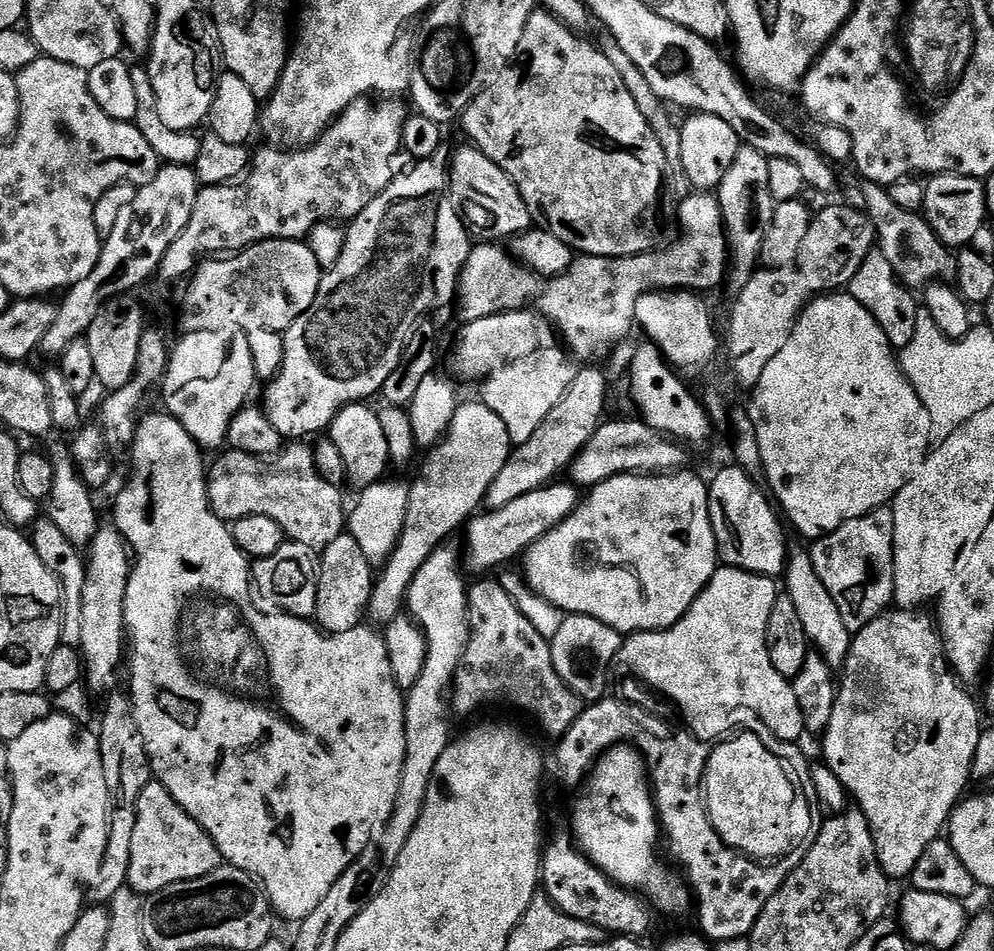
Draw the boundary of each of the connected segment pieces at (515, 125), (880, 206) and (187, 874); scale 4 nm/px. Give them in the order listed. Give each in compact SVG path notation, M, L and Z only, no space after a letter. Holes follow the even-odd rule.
M537 10L530 14L530 18L526 22L526 26L522 30L522 42L520 43L520 50L516 53L514 59L491 81L490 86L485 87L483 92L479 92L475 98L468 103L468 109L464 112L462 117L462 123L464 123L464 132L469 136L471 143L475 147L479 148L482 154L486 154L486 158L490 158L490 162L494 162L498 167L504 171L509 178L514 182L514 186L522 194L522 198L526 202L526 206L530 210L533 221L541 229L548 231L554 237L560 239L562 242L569 245L573 253L583 254L585 256L615 256L617 258L622 256L637 256L643 252L653 251L657 247L658 241L656 239L660 236L660 207L664 204L664 196L666 197L666 157L663 154L662 145L656 137L654 132L650 130L650 126L647 125L646 119L642 118L641 111L638 110L637 103L634 102L633 98L630 98L630 93L626 90L625 83L622 82L622 77L616 70L614 70L613 63L610 62L609 58L600 51L599 47L595 43L591 44L591 39L578 36L576 33L571 32L566 25L560 20L557 20L551 12L547 10Z
M865 183L863 211L873 224L876 232L875 243L878 251L890 262L894 274L900 283L909 290L920 290L929 284L944 282L956 271L956 262L948 245L942 243L938 234L924 219L923 215L910 210L902 210L888 193L888 188ZM917 288L917 289L916 289Z
M159 782L147 784L142 794L138 794L136 803L127 887L133 888L142 898L153 896L158 890L166 890L166 886L202 878L221 864L220 851L210 834L206 834L206 830L202 830L202 826L198 826L198 822L194 822L178 802L174 802L170 790Z

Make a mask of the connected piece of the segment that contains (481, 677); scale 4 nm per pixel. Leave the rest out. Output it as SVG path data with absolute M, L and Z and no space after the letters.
M492 578L477 579L480 581L467 589L468 644L452 680L451 711L472 716L479 708L505 704L525 712L552 742L559 741L580 716L582 701L558 678L549 637L530 626L530 618L518 610L499 579L488 579Z

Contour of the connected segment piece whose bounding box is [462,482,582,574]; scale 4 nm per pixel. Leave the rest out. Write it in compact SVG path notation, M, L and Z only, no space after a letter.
M553 482L530 494L522 494L501 508L481 511L472 517L466 525L468 537L464 540L462 556L476 574L488 574L491 568L499 564L508 564L512 559L523 557L529 546L542 538L554 526L558 526L580 504L582 496L575 484L571 482Z

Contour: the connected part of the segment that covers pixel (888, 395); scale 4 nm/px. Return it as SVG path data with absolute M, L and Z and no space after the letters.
M820 294L813 300L816 300L813 304L812 301L805 303L800 315L797 316L796 324L792 327L786 346L782 346L782 350L778 350L770 366L762 370L762 378L758 378L755 388L750 392L752 405L747 405L746 408L758 438L758 450L762 454L767 487L770 492L770 487L772 487L771 495L786 520L786 515L788 515L787 523L789 525L792 523L808 539L808 542L821 540L826 534L838 530L838 526L891 505L896 495L911 482L916 471L924 465L930 445L933 443L930 414L926 414L926 406L922 406L914 385L905 378L897 353L890 346L886 334L882 334L882 326L874 322L870 310L866 310L866 306L862 306L855 298L847 294Z

